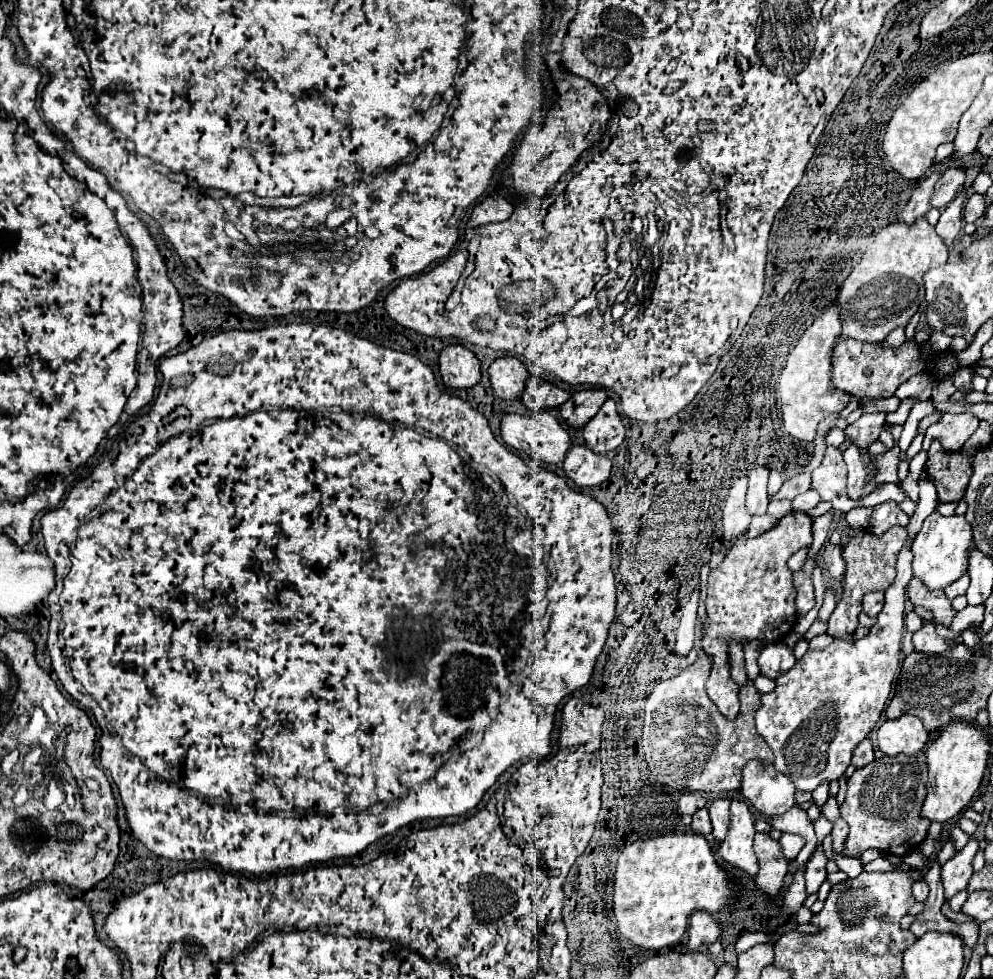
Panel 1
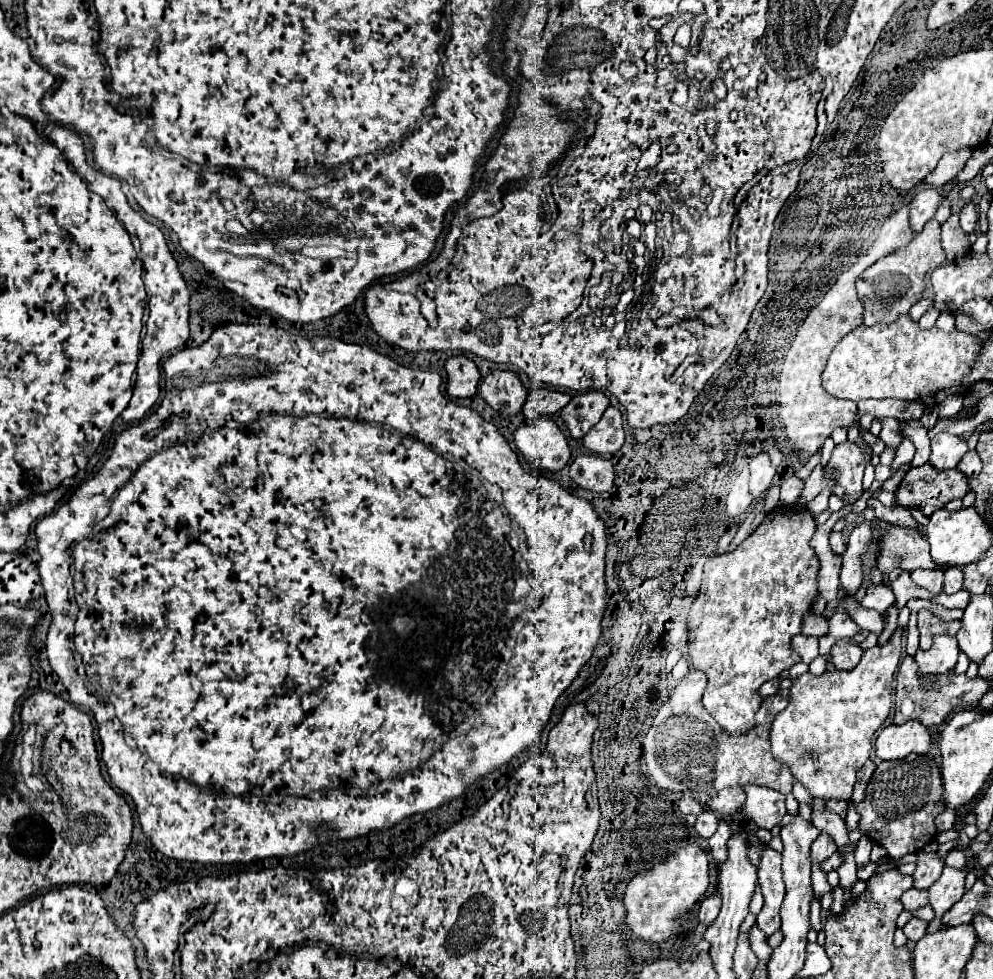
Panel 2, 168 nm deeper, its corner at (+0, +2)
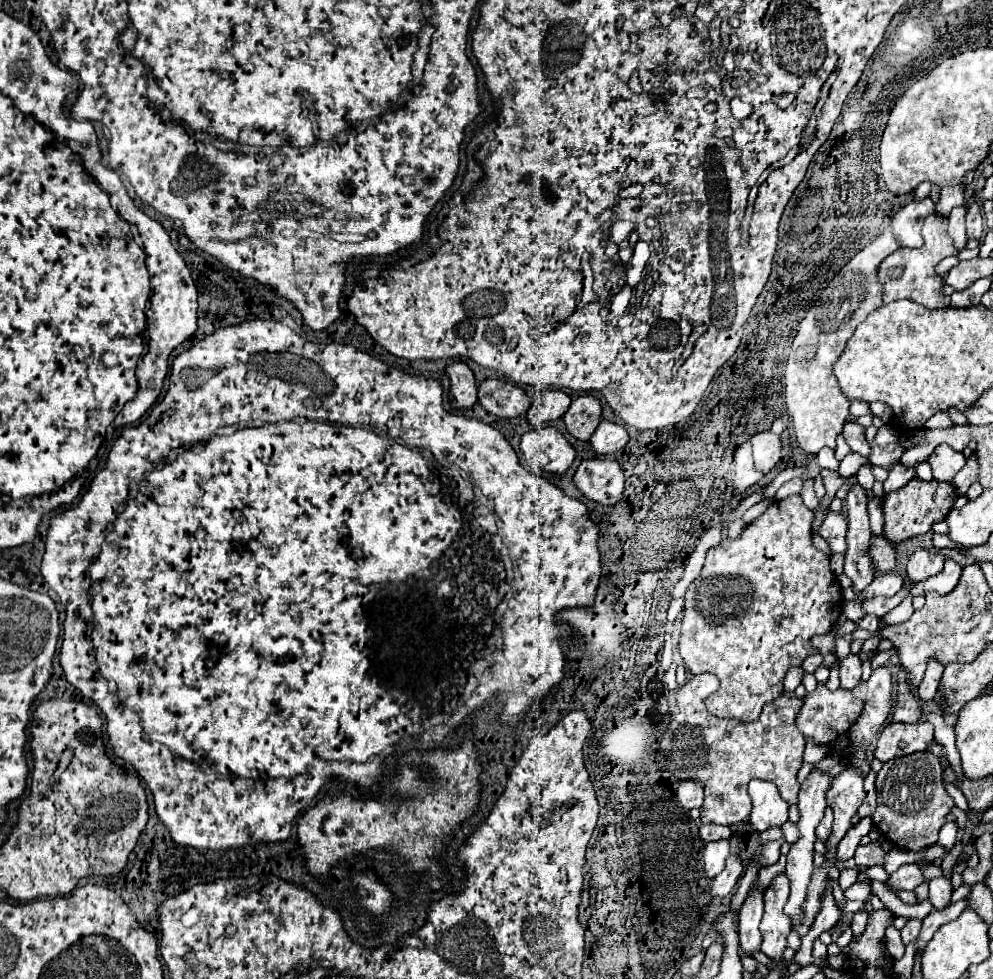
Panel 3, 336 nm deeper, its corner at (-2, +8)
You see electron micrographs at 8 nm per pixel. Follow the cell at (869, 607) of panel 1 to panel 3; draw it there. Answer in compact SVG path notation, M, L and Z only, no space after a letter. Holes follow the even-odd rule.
M892 571L892 573L876 573L874 581L858 593L852 589L842 589L842 597L846 601L864 601L868 597L894 597L902 589L902 575Z

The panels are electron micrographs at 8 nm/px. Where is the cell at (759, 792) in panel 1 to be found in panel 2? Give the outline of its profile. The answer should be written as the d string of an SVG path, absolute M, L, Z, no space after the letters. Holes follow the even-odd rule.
M746 785L744 791L746 791L746 805L742 811L744 815L748 815L750 821L768 831L782 821L782 817L786 815L782 793L758 785Z

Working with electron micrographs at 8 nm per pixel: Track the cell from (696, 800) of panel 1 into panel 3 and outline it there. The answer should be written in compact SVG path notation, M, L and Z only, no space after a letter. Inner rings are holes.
M692 781L680 783L676 797L678 797L678 803L684 809L702 807L702 787L700 787L700 783L692 783Z

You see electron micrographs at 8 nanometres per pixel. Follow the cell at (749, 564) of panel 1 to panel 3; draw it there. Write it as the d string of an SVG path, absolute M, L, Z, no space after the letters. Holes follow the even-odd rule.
M792 495L786 497L782 501L774 501L764 515L760 515L756 521L752 521L750 525L746 525L746 529L736 537L736 539L722 539L722 543L714 549L708 551L706 555L706 563L702 567L700 577L688 587L686 591L686 603L684 603L684 619L682 619L682 637L680 637L680 656L689 672L694 675L710 673L716 675L720 679L720 689L716 693L712 693L706 699L706 707L712 715L720 717L720 719L738 719L740 723L750 723L756 721L760 717L760 711L766 703L770 703L772 699L776 699L778 695L782 695L782 681L784 675L788 671L788 667L792 665L802 665L804 657L812 655L814 649L808 643L812 635L822 635L828 633L828 629L836 623L840 611L842 611L842 593L840 593L840 585L836 583L834 573L830 571L830 561L828 557L812 547L812 521L814 521L814 511L810 511L808 507L804 507L800 495ZM734 597L746 597L746 609L742 613L734 613L734 615L726 615L726 619L720 623L720 607L732 607L732 599Z

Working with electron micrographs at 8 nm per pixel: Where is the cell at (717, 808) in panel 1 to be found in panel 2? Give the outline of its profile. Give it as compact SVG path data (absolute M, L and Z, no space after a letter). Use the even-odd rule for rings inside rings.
M720 821L718 831L708 839L708 847L710 847L712 859L716 861L716 865L722 865L722 861L726 861L728 837L730 837L730 825L726 821Z

